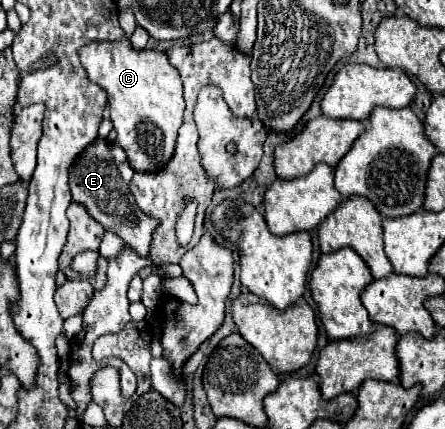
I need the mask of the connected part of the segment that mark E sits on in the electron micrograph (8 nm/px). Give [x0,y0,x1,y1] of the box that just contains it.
[68,138,156,256]

